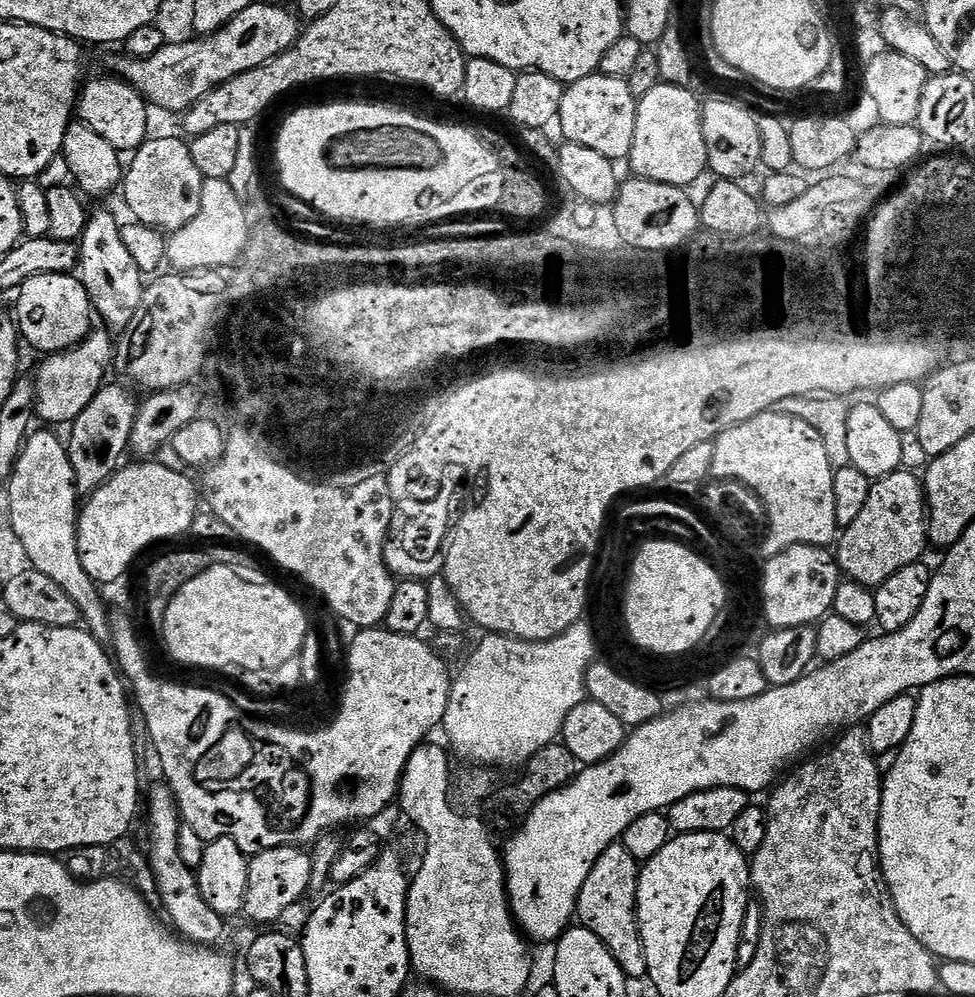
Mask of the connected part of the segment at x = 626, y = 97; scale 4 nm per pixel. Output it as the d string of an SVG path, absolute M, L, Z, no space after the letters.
M599 74L587 76L565 87L558 129L567 143L598 150L598 154L613 162L624 162L630 154L630 146L634 146L637 103L638 97L630 90L627 79Z

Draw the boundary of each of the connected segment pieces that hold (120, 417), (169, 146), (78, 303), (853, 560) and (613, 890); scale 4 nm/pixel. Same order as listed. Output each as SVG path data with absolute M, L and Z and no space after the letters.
M108 382L100 387L90 406L86 406L86 410L82 410L82 414L78 414L78 418L70 425L69 432L72 433L66 436L66 447L70 466L74 466L77 493L97 492L125 463L124 451L129 451L131 431L134 430L140 404L136 400L137 393L131 387L120 384Z
M179 135L155 136L145 140L141 148L131 153L129 160L132 161L126 164L122 193L124 204L132 211L131 219L135 223L171 234L197 216L198 209L202 207L205 178L198 166L194 166L191 147Z
M38 274L30 278L18 289L16 300L15 323L22 337L23 343L32 348L37 348L43 354L55 354L64 352L67 348L75 348L77 344L87 338L88 333L93 331L94 309L92 299L86 294L86 286L72 274Z
M901 470L875 481L866 507L838 536L840 552L835 553L840 571L849 581L874 590L902 566L921 559L924 547L929 547L928 506L921 477L912 470Z
M622 842L611 844L602 850L602 858L594 862L594 870L590 870L590 878L582 886L582 894L578 894L576 916L579 923L589 928L610 950L614 962L623 970L629 981L644 980L648 975L646 966L646 950L644 940L640 937L640 927L636 917L636 899L638 898L638 878L641 861L626 850Z

